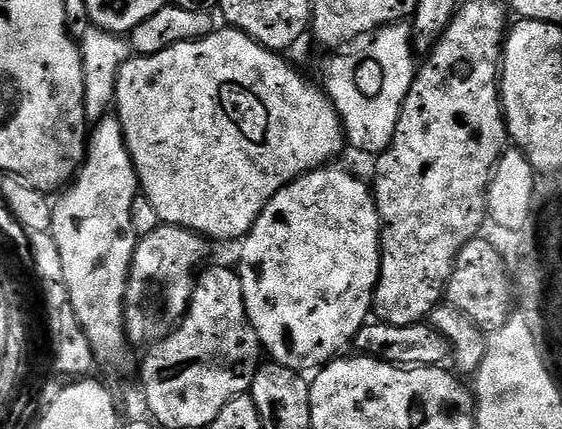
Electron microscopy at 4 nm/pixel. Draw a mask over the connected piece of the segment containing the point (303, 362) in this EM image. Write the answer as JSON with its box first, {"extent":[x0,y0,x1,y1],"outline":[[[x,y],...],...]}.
{"extent":[237,165,381,373],"outline":[[[328,165],[319,167],[315,171],[310,171],[308,175],[303,175],[300,179],[294,179],[285,189],[265,205],[261,217],[253,225],[253,229],[247,234],[246,239],[242,240],[239,251],[239,264],[237,270],[241,289],[245,293],[245,309],[249,321],[259,338],[260,348],[267,351],[274,362],[285,365],[289,369],[300,373],[314,373],[321,367],[326,367],[332,359],[340,354],[343,346],[350,344],[356,333],[362,329],[364,323],[368,322],[369,316],[373,311],[375,301],[375,290],[379,284],[379,274],[381,273],[381,245],[379,244],[379,232],[381,224],[379,221],[379,210],[375,204],[375,197],[370,186],[367,187],[355,175],[350,175],[345,168],[340,165]]]}

